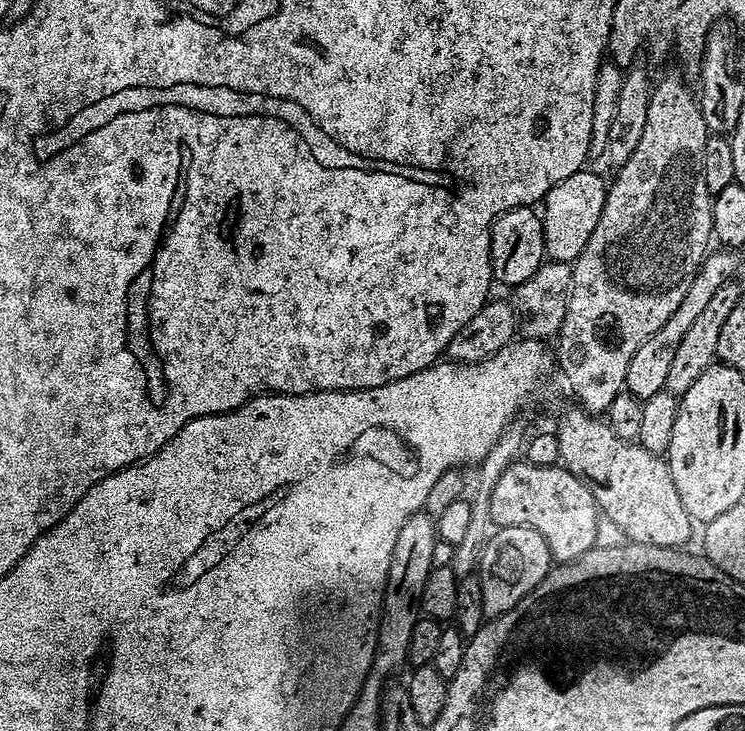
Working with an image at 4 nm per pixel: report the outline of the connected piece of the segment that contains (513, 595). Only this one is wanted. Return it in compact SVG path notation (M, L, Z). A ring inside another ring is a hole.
M518 526L501 529L498 538L506 542L494 568L496 586L487 585L484 589L484 615L496 619L514 609L533 589L547 578L554 566L554 550L540 531L534 527Z

